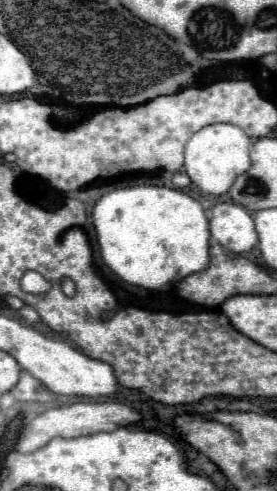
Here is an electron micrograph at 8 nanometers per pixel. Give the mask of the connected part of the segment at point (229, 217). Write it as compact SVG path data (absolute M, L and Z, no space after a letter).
M220 202L212 208L210 212L210 234L212 238L226 250L234 252L234 254L242 254L252 250L252 246L258 242L256 230L252 230L252 216L246 212L246 208L242 208L240 204L228 204L228 202Z

